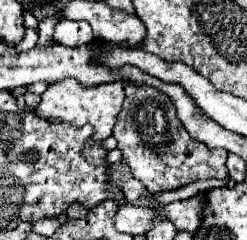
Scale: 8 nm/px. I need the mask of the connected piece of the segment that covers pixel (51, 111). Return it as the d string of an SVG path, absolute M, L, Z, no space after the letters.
M62 79L62 81L52 83L46 89L46 93L42 95L42 103L36 107L36 115L44 117L48 121L54 121L54 123L70 123L74 127L90 123L96 129L96 133L94 133L96 141L102 141L112 135L112 127L116 123L116 115L122 109L122 101L124 101L122 81L84 87L76 79Z

